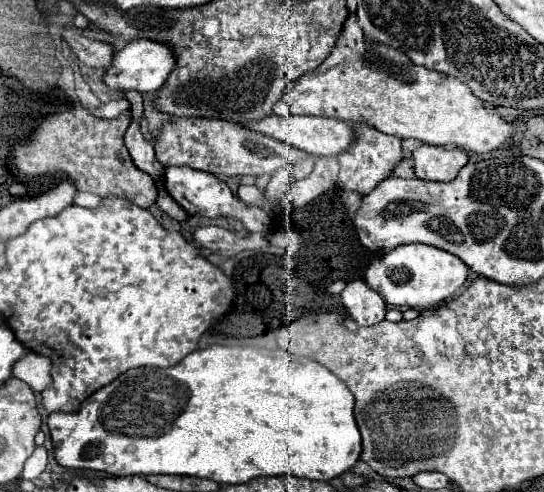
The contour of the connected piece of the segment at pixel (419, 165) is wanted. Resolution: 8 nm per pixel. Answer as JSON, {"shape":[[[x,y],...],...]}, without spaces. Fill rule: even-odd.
{"shape":[[[420,145],[412,153],[414,171],[418,179],[452,181],[460,167],[468,163],[468,155],[460,149],[444,149],[434,145]]]}

